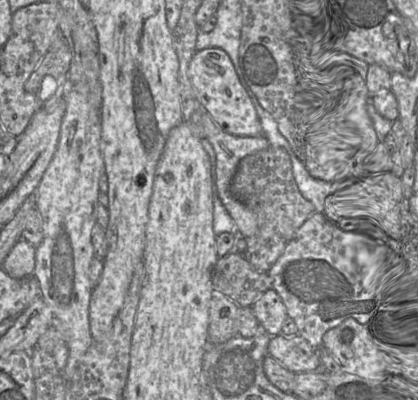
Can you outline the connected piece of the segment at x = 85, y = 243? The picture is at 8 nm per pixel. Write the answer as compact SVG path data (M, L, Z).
M73 88L67 90L65 100L66 111L62 119L58 146L35 193L36 208L43 220L43 240L36 247L33 276L39 282L40 297L65 328L69 353L62 373L65 380L70 380L78 360L94 342L89 325L89 305L94 287L89 278L90 264L94 257L91 235L97 223L95 205L99 202L98 196L101 192L99 180L101 175L106 173L106 169L101 150L101 111L96 107L91 107L87 98Z

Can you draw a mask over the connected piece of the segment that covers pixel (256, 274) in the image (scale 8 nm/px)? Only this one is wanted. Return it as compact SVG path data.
M234 251L218 258L212 283L215 291L224 294L240 307L251 307L266 291L272 289L272 280L268 273L257 271L243 254Z

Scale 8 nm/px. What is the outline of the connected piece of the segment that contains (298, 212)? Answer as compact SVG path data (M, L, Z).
M269 147L268 149L264 150L264 151L257 151L255 153L252 153L250 155L247 155L245 158L243 158L237 168L237 171L232 179L232 184L231 184L231 191L232 194L241 202L243 202L245 205L247 205L257 216L257 221L258 221L258 227L259 227L259 233L257 234L257 236L253 236L250 238L258 238L260 240L268 240L270 238L272 238L273 236L279 236L281 238L283 238L286 242L290 242L291 240L293 240L296 236L297 231L299 230L299 228L312 216L314 215L318 209L316 208L316 206L310 202L309 200L307 200L301 193L301 191L299 190L299 187L297 185L297 182L295 180L294 177L294 173L293 173L293 168L294 168L294 164L293 164L293 156L291 154L291 152L287 149L284 148L273 148L273 147Z

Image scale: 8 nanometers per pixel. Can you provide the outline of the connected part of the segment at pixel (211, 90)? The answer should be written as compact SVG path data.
M211 47L196 51L189 64L188 77L197 99L222 130L236 136L263 135L255 106L241 85L233 63L224 50Z

